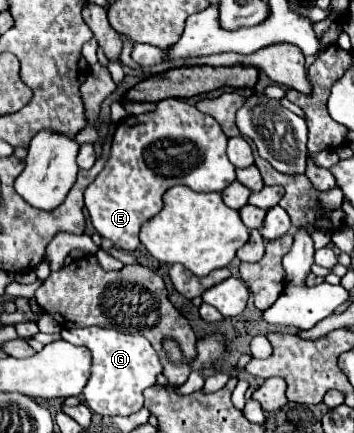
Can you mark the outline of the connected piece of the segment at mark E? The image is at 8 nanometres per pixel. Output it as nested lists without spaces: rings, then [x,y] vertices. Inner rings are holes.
[[[167,98],[157,102],[157,108],[149,114],[127,116],[115,130],[109,158],[95,178],[95,182],[85,190],[85,208],[89,210],[91,224],[107,238],[115,248],[135,252],[139,246],[139,230],[163,208],[163,194],[175,186],[185,184],[197,192],[217,192],[225,190],[231,182],[235,182],[235,166],[227,158],[227,136],[215,118],[199,112],[195,106],[179,100]]]

